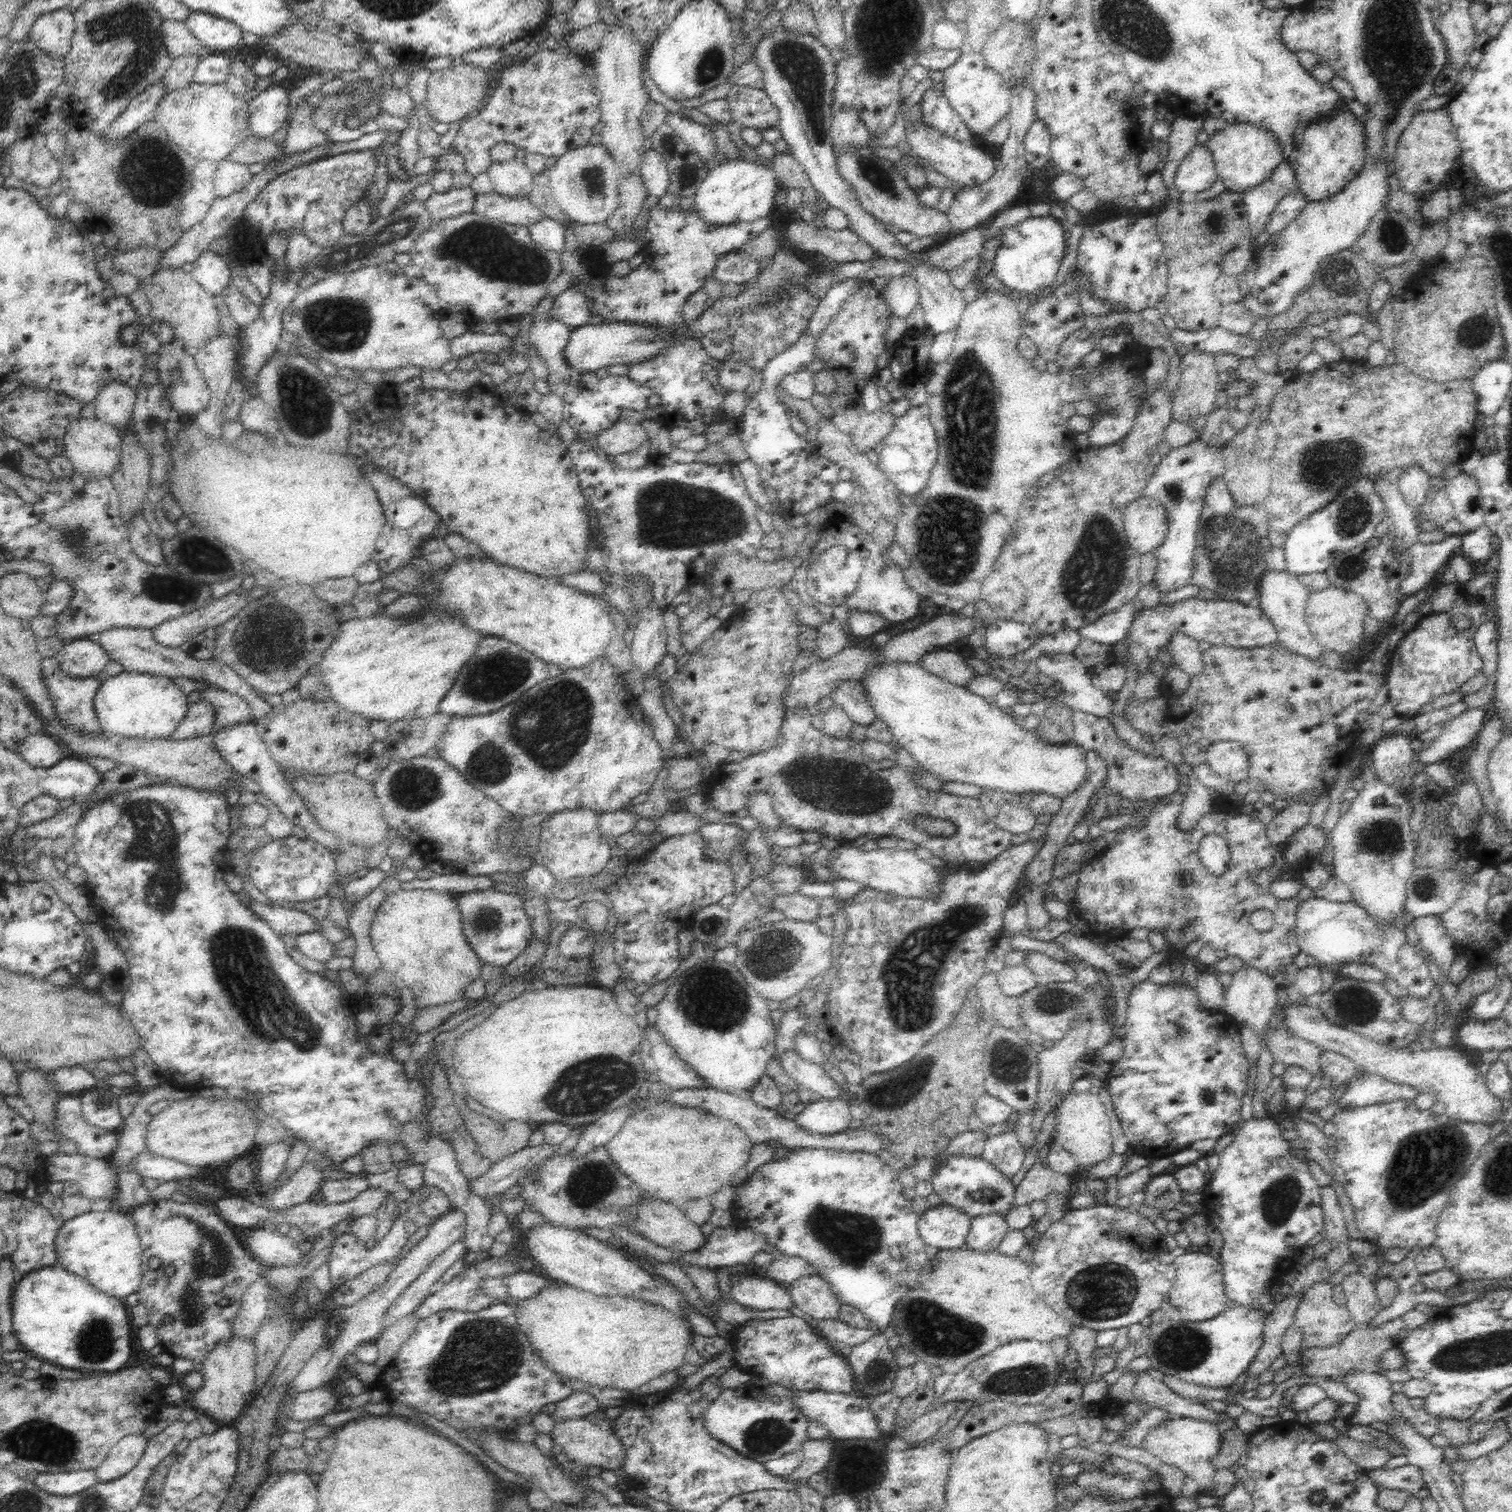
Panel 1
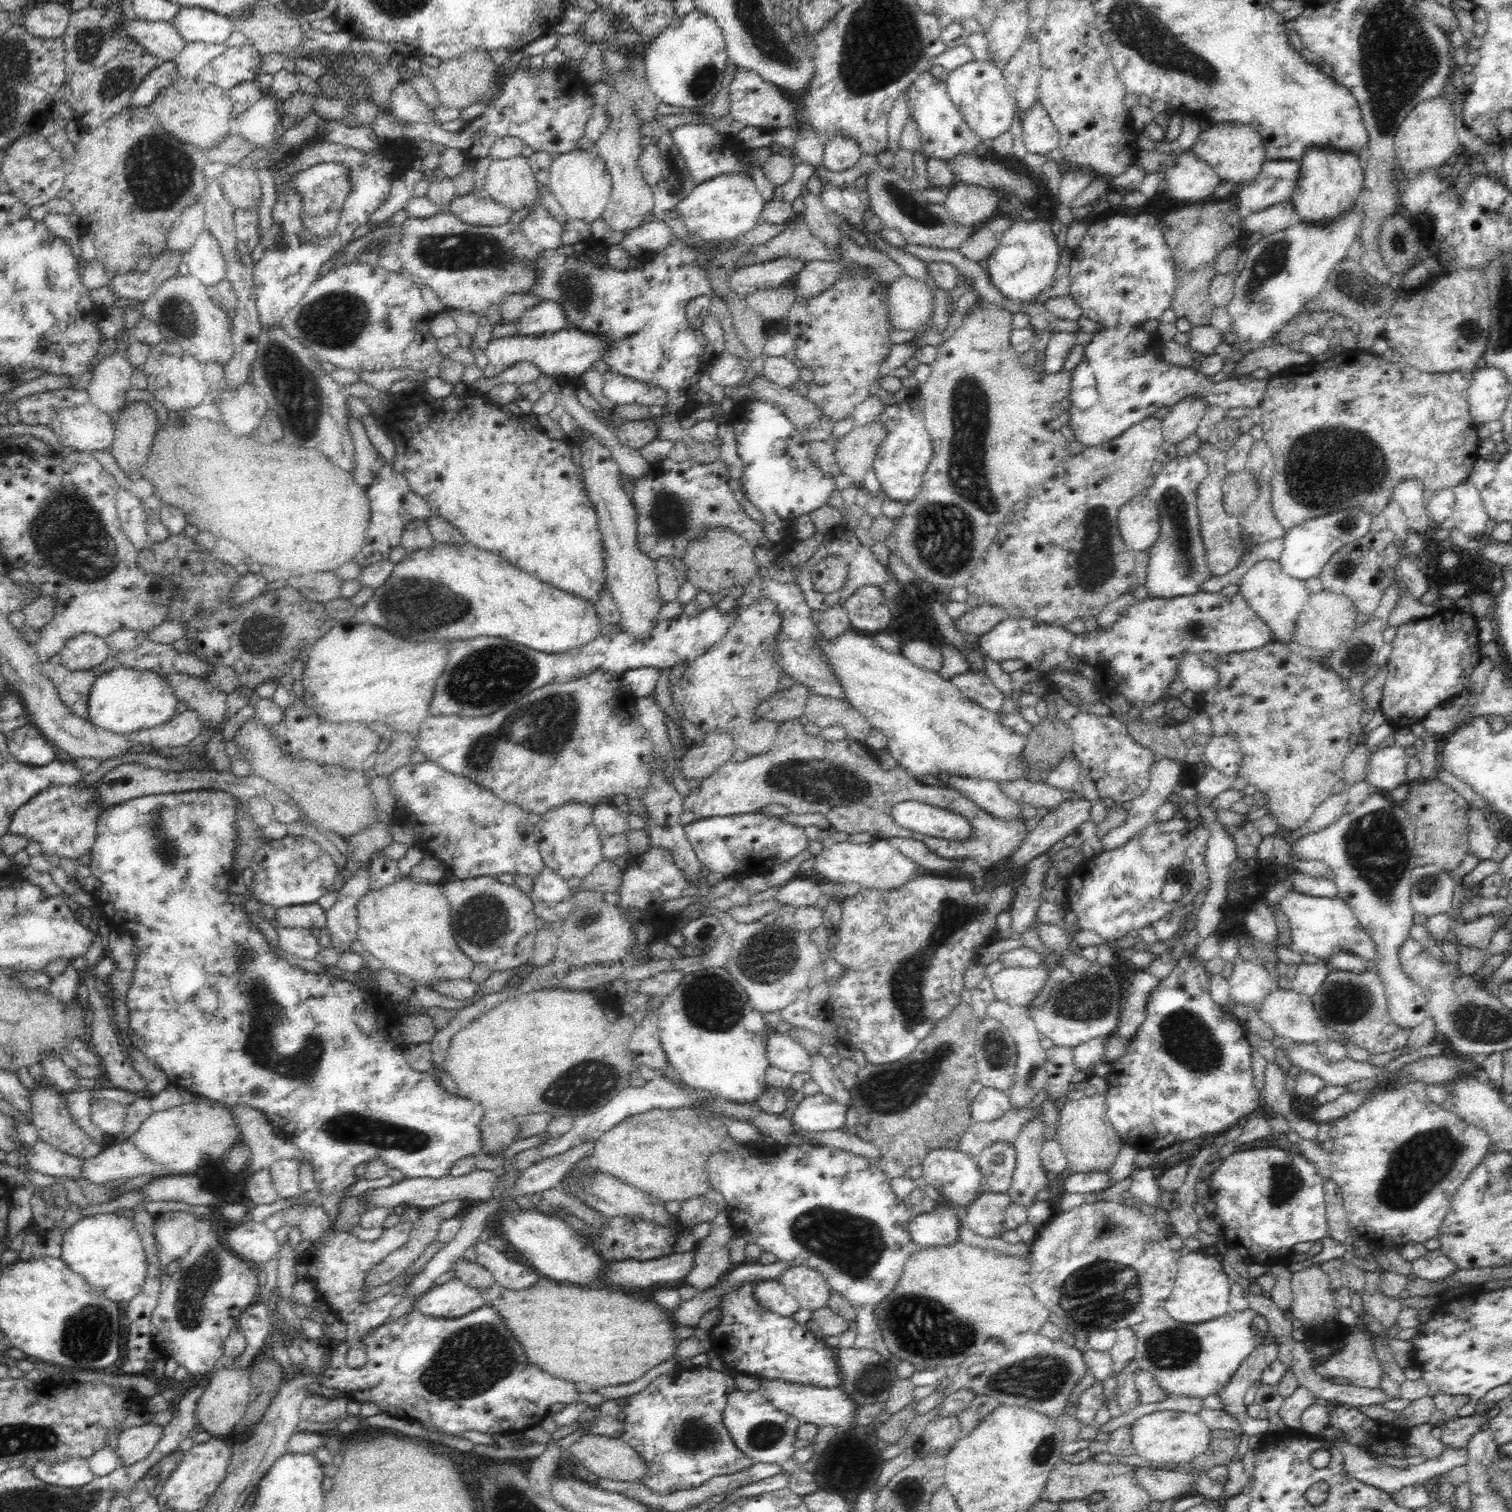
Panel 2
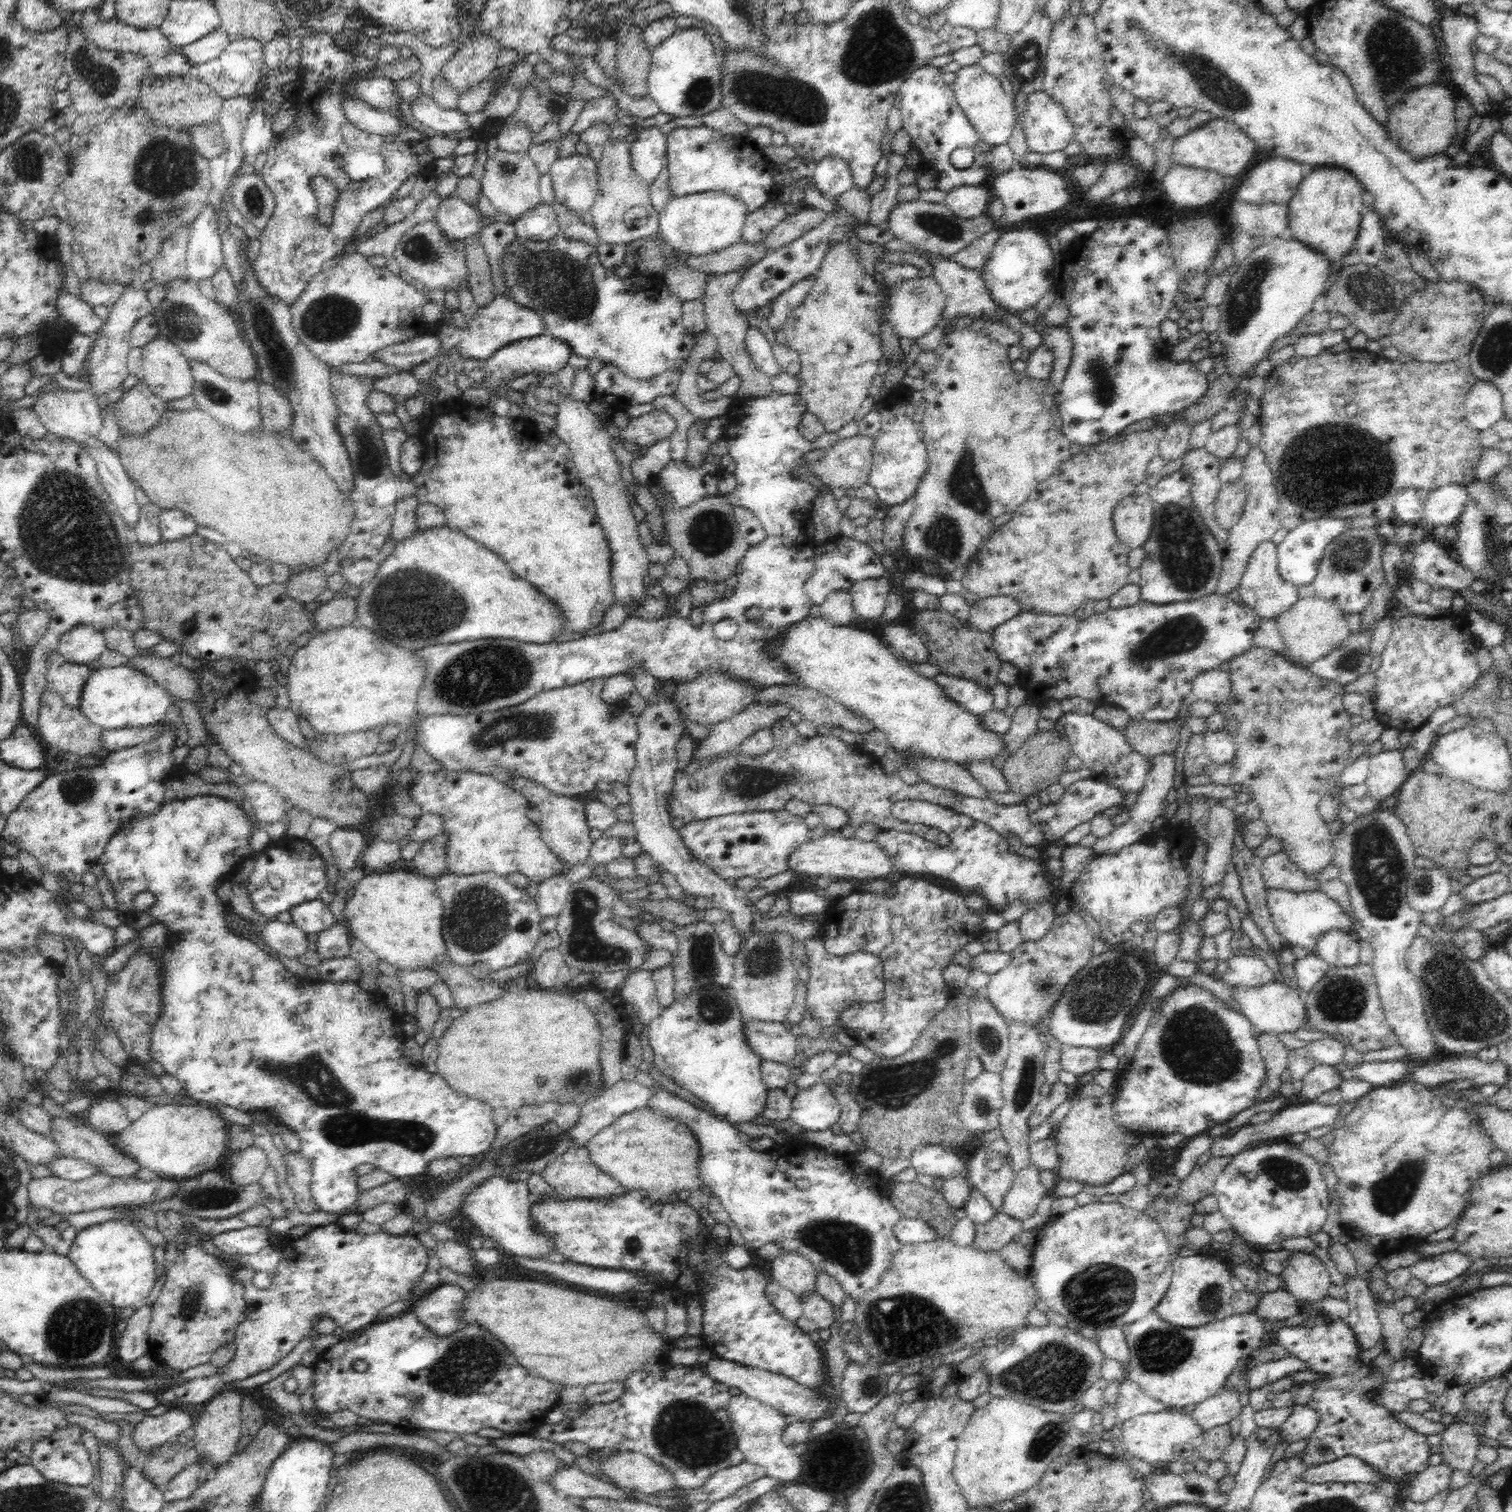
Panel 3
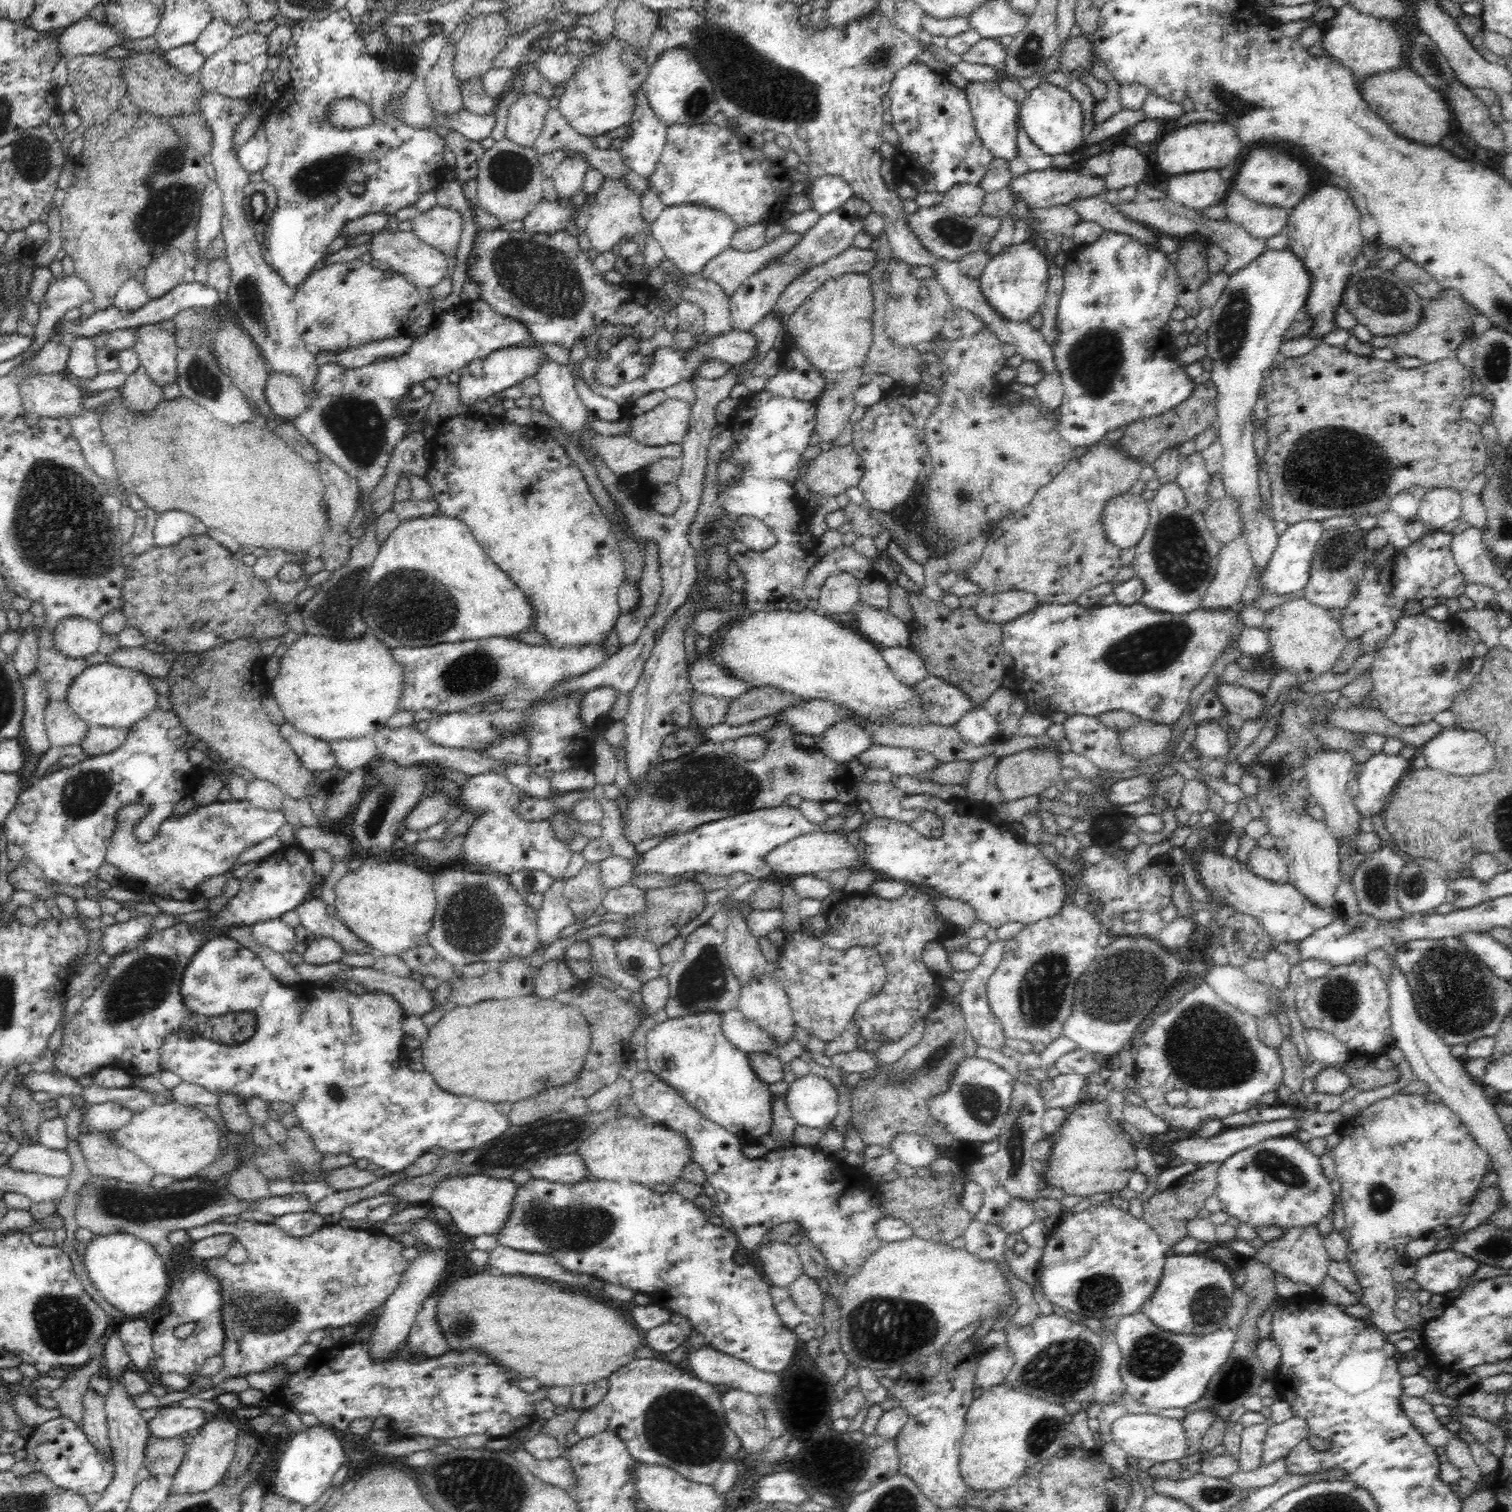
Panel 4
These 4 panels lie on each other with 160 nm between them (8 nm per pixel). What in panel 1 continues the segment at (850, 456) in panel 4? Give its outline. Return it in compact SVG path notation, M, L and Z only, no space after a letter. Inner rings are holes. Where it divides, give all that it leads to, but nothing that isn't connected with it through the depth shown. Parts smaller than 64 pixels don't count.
M890 411L862 412L861 421L851 434L857 450L873 454L875 446L892 430L895 416Z

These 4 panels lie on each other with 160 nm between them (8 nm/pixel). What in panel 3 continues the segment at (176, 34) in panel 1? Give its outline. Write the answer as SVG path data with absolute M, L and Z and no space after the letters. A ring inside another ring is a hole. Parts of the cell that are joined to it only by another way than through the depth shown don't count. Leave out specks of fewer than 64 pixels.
M96 9L83 12L80 32L104 51L132 51L142 56L154 54L160 57L174 49L160 27L140 30L120 21L116 15L102 21Z

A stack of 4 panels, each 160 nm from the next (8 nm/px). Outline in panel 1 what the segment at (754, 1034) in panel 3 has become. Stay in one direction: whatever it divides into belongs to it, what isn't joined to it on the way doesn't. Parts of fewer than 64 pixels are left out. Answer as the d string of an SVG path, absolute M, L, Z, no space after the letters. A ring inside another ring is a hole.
M782 1050L775 1056L780 1059L780 1065L799 1084L800 1088L817 1092L821 1099L840 1099L840 1092L844 1092L844 1089L827 1076L826 1068L808 1061L796 1050Z

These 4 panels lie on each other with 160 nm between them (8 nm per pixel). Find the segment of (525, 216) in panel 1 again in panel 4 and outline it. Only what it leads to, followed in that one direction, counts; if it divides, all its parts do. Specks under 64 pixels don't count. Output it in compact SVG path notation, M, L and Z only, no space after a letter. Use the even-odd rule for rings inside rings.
M437 204L431 209L419 213L412 220L412 228L410 230L424 244L440 250L449 259L451 267L455 266L458 245L460 244L460 238L462 238L462 213L460 211Z

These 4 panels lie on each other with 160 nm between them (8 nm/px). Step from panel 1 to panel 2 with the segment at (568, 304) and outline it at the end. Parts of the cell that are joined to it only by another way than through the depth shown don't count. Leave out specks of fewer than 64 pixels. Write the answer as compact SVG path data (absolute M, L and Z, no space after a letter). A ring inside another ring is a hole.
M543 301L532 310L526 309L524 315L517 323L504 320L502 324L492 326L492 339L507 336L530 337L542 333L544 335L566 329L568 319L566 312L556 302Z

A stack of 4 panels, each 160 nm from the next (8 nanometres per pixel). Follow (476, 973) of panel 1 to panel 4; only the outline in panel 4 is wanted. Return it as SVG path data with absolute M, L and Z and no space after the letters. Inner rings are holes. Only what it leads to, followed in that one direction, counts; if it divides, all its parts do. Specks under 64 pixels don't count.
M374 860L365 861L360 868L355 871L348 872L338 880L337 885L335 886L335 909L337 910L336 916L340 918L340 920L345 924L345 926L350 929L353 934L357 936L362 942L369 944L376 952L376 954L383 956L399 956L402 952L406 952L410 950L410 948L414 948L414 946L420 946L420 944L429 944L427 939L427 934L430 932L430 928L432 928L432 918L434 918L434 914L436 914L436 895L433 889L435 878L430 875L430 873L424 872L414 865L408 866L408 864L402 864L399 862L391 862L390 864L387 861L378 862Z

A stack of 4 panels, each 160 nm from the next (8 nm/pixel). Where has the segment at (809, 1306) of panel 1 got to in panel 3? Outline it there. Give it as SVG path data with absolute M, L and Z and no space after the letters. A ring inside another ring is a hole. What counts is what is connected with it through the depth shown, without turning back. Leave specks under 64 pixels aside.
M781 1250L780 1253L770 1261L772 1278L799 1297L806 1292L815 1292L818 1273L812 1263L795 1252Z

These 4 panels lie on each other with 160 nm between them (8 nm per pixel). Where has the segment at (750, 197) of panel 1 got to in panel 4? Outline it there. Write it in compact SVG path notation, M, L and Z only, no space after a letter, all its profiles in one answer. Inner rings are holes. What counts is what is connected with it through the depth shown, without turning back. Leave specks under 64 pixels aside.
M679 204L666 207L652 223L653 237L664 250L665 258L688 275L701 275L708 262L727 250L737 232L730 215L704 205Z

